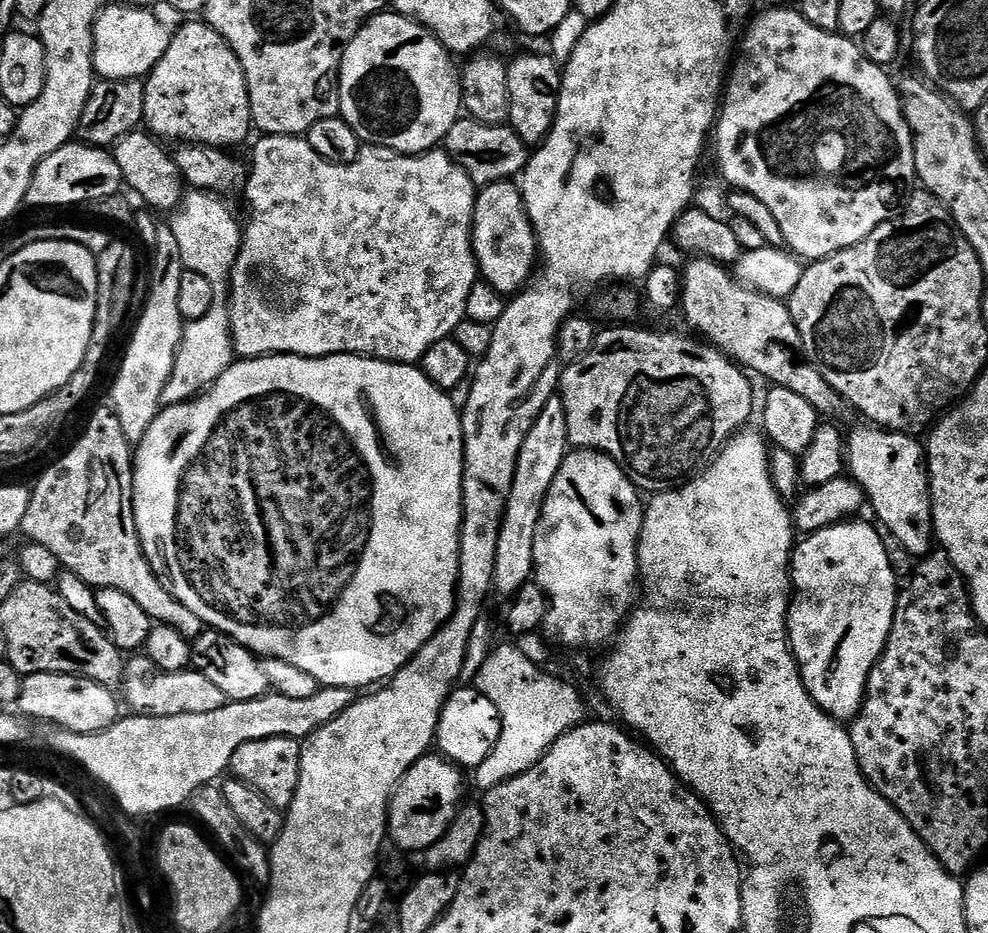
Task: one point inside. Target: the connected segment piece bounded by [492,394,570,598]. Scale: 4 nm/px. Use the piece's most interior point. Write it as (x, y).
(546, 447)

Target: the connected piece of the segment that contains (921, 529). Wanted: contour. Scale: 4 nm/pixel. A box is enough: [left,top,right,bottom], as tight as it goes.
[846,426,934,558]

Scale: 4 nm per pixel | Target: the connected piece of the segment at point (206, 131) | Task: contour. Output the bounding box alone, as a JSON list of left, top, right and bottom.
[144,22,253,150]

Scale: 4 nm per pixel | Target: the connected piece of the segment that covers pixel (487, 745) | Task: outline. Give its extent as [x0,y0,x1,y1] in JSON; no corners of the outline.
[434,686,499,770]

